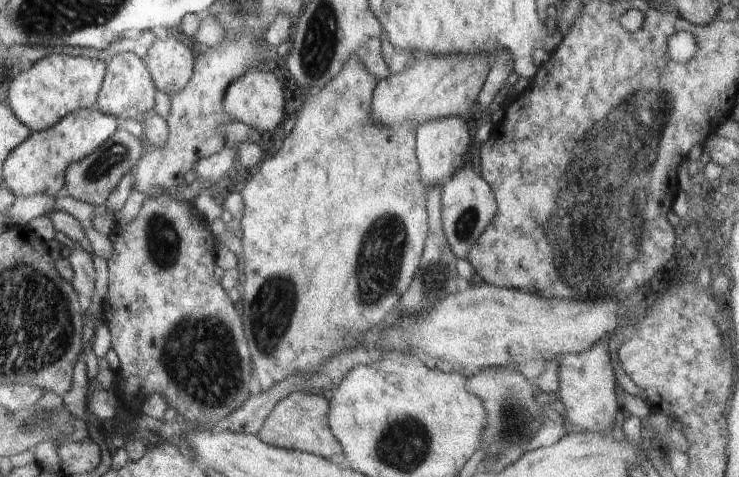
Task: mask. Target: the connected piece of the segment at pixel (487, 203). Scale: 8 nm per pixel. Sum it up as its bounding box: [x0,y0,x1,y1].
[441,166,496,260]

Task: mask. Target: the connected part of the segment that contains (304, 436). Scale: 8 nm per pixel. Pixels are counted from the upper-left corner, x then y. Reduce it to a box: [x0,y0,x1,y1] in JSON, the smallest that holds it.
[256,391,343,459]

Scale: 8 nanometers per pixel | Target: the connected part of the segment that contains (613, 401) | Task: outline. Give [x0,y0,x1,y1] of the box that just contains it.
[555,337,621,434]

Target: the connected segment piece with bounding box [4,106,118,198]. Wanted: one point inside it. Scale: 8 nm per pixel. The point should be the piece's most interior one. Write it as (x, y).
(38, 167)

